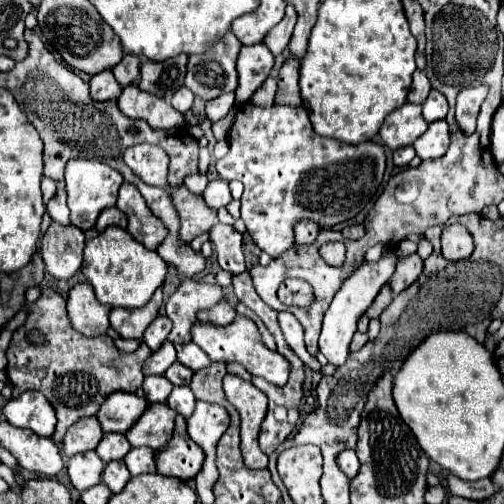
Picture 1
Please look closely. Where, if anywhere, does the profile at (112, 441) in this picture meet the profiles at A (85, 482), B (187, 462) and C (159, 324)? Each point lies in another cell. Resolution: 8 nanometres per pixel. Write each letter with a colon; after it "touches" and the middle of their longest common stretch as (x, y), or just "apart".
A: touches (99, 457)
B: apart
C: apart

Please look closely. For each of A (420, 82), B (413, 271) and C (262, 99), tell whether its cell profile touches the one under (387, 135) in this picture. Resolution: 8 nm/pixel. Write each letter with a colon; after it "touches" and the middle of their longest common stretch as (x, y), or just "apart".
A: touches (414, 103)
B: apart
C: apart

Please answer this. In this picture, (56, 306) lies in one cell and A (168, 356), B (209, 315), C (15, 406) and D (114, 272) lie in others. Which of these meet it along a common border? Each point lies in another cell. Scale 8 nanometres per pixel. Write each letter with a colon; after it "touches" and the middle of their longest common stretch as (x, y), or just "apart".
A: touches (143, 363)
B: apart
C: touches (47, 400)
D: apart

